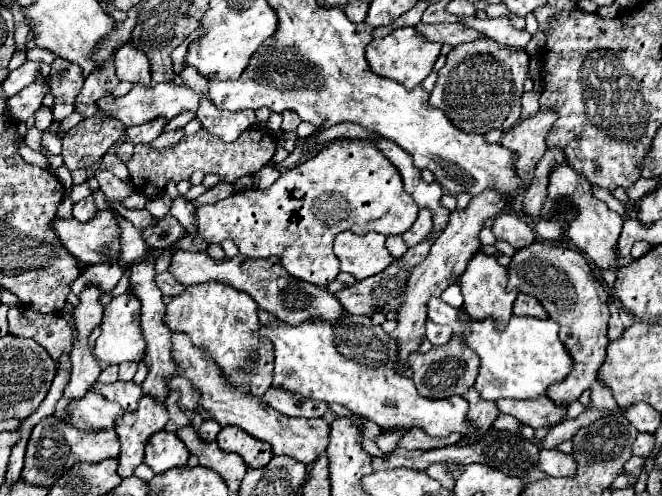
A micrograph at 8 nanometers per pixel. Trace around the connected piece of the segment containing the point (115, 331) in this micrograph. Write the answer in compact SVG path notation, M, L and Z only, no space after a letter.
M122 294L106 304L102 334L94 344L94 356L106 364L122 364L122 362L140 362L146 354L146 340L140 328L140 300L134 294Z

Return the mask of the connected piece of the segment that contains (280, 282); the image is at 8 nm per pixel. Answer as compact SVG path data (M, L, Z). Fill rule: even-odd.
M180 250L172 256L168 272L174 274L176 282L180 282L182 286L216 280L216 282L228 284L232 288L238 288L238 290L250 294L260 308L264 308L266 312L274 314L278 320L288 322L288 324L300 324L304 320L314 320L314 318L336 320L344 314L344 310L340 308L340 302L334 298L334 294L330 294L326 288L318 288L308 282L292 278L282 268L278 256L270 256L264 260L252 260L252 258L238 254L234 258L214 260L204 252L182 252ZM312 288L314 288L314 292L312 292ZM252 290L256 290L256 292L252 292Z

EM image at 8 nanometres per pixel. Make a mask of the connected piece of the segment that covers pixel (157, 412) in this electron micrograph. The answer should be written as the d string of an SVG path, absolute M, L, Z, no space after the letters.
M140 400L138 412L126 412L116 424L116 434L120 438L120 456L118 456L118 476L128 478L134 474L134 468L144 462L144 446L148 438L160 432L168 422L168 412L162 404L154 400Z

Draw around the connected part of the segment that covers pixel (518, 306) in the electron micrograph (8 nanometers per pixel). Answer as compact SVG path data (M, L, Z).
M518 294L516 302L514 302L514 314L518 316L536 316L536 318L548 318L546 310L542 308L542 304L530 296L530 294Z

